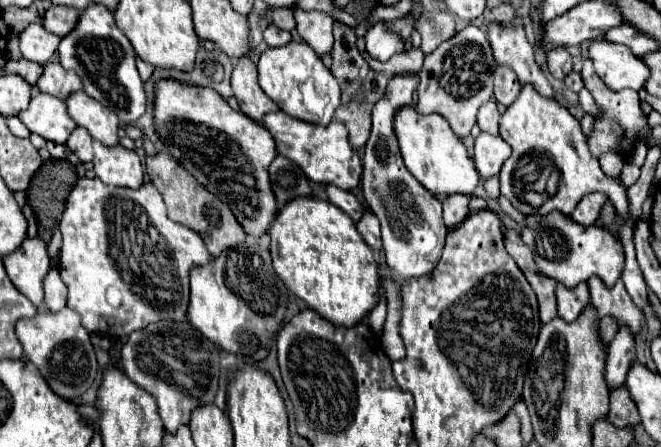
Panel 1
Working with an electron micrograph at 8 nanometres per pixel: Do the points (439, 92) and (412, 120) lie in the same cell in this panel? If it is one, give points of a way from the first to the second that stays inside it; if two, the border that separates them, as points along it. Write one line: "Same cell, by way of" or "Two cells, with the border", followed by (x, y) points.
Two cells, with the border (415, 106), (416, 111), (419, 111), (422, 115), (440, 114), (444, 119), (448, 120), (452, 131), (461, 138)

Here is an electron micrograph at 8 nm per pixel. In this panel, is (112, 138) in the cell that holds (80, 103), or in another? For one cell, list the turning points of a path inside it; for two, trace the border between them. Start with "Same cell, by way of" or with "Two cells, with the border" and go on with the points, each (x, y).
Same cell, by way of (104, 123)

